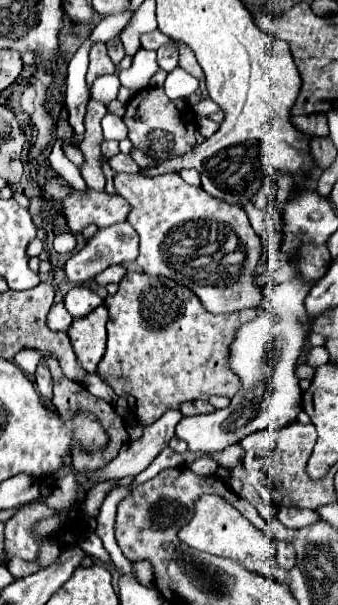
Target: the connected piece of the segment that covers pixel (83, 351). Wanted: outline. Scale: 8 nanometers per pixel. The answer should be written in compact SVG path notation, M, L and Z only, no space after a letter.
M101 304L85 318L73 320L71 328L67 330L75 356L89 374L97 372L97 364L105 354L105 342L107 342L105 324L107 324L107 306Z

